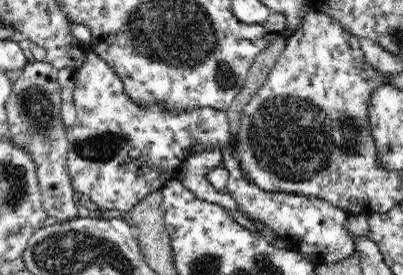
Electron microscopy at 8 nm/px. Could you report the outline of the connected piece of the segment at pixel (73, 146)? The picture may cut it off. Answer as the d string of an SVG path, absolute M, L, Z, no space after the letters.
M94 52L84 53L83 64L75 72L72 92L76 106L73 126L67 127L67 169L74 192L88 196L97 208L106 214L124 215L149 194L162 190L170 180L176 179L178 167L190 157L190 151L201 145L207 151L223 150L230 146L229 120L225 111L213 107L169 111L163 103L141 107L125 93L125 85L115 69Z

